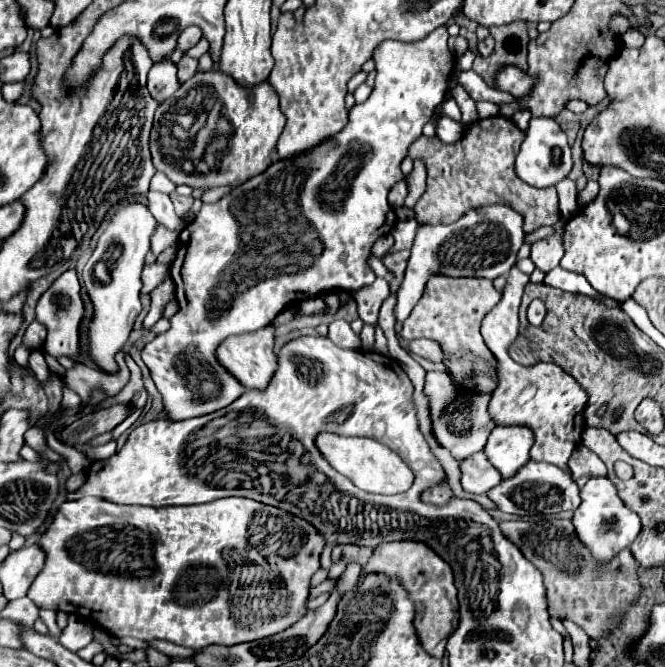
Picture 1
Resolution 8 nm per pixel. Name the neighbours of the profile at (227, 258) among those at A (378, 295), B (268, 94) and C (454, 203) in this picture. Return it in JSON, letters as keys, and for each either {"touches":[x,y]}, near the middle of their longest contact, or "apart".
{"A":{"touches":[366,286]},"B":{"touches":[254,175]},"C":{"touches":[410,144]}}

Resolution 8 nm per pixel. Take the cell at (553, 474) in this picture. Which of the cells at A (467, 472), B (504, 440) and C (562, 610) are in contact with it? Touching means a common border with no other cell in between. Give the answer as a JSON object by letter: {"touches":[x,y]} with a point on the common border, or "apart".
{"A":{"touches":[492,487]},"B":{"touches":[515,472]},"C":{"touches":[535,517]}}

